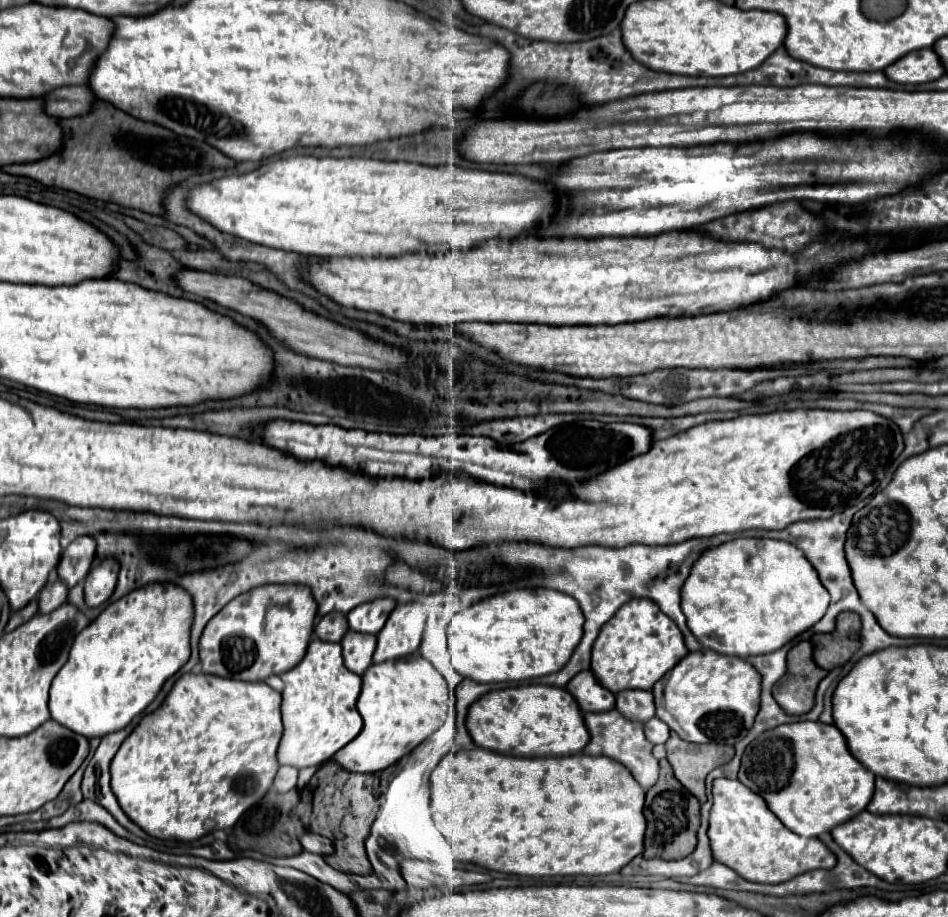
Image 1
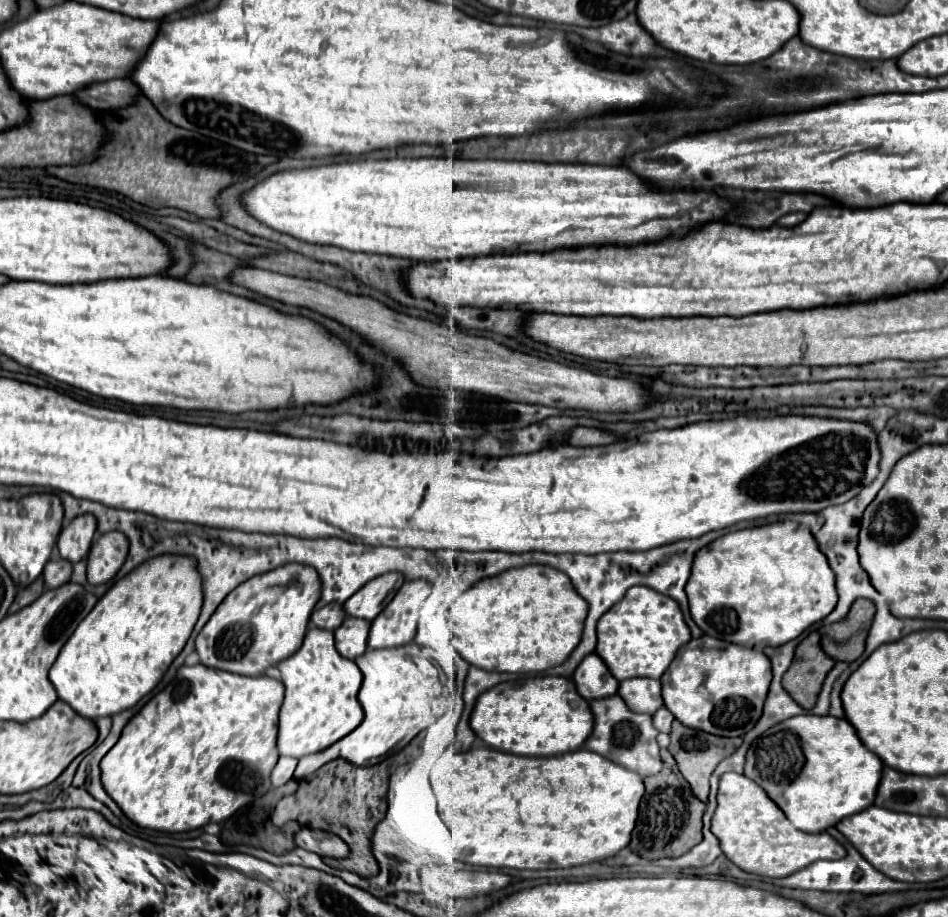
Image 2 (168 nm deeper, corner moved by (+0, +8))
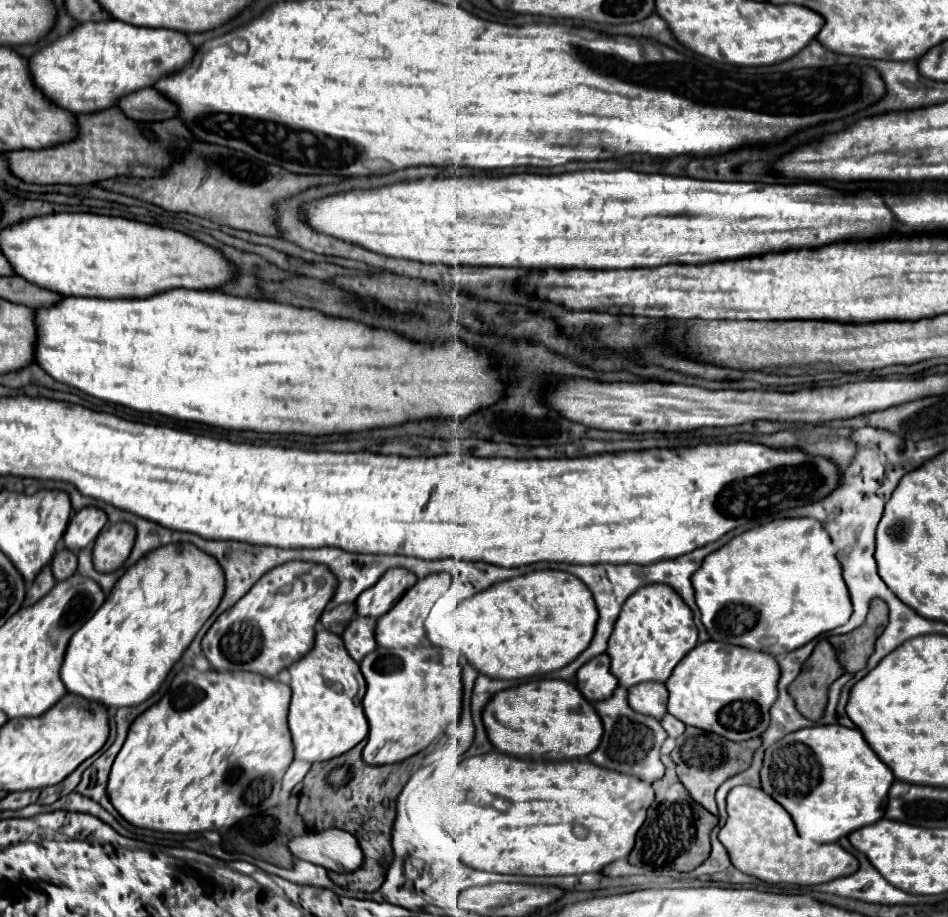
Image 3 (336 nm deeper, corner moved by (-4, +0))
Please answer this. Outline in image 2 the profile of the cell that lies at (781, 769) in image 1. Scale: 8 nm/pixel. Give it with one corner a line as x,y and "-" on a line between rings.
802,714
772,726
768,732
764,732
752,742
746,754
744,776
760,784
798,830
824,832
826,828
836,826
842,818
862,812
864,808
874,804
882,766
884,764
880,762
880,758
860,742
856,730
846,718

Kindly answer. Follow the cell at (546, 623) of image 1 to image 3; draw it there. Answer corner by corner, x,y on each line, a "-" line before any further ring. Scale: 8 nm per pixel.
538,570
510,578
506,582
496,582
496,586
490,586
488,590
460,602
456,608
456,618
458,638
462,642
460,650
466,656
466,660
480,674
488,674
490,678
518,680
564,668
574,658
578,658
578,654
582,654
588,648
594,636
598,608
588,586
570,572

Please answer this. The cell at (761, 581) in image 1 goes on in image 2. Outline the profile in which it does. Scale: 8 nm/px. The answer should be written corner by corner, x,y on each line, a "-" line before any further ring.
774,522
774,524
766,524
766,526
758,526
758,528
744,528
744,530
728,532
724,536
716,538
714,542
710,542
708,546
700,548
696,552
696,558
694,558
694,564
692,564
692,576
688,580
686,594
688,594
688,602
690,602
692,620
700,626
700,630
704,634
720,638
724,642
748,646
748,648
756,648
758,644
780,646
780,644
786,644
786,642
798,638
808,626
812,626
814,622
820,622
824,616
828,616
830,610
836,606
836,600
838,600
838,594
836,594
836,588
834,588
834,572
830,570
826,556
818,550
818,544
816,544
814,536
810,534
810,530
802,524
796,524
796,522

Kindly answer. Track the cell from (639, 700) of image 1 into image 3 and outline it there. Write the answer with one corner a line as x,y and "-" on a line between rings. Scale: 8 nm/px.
658,682
636,684
628,690
628,702
636,712
660,720
666,714
668,690
664,684

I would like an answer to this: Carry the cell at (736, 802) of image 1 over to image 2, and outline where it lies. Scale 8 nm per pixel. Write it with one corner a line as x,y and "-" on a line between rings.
726,772
720,778
718,808
712,816
712,834
720,840
726,858
738,868
768,878
784,878
816,860
840,860
846,856
846,850
830,834
806,834
796,830
754,780
736,772

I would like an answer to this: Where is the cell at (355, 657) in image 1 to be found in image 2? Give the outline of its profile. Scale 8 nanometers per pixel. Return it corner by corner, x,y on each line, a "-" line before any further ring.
348,616
342,622
342,626
334,632
334,636
336,636
336,650
344,658
350,658
350,660
358,658
368,648
368,632
370,632
370,622

